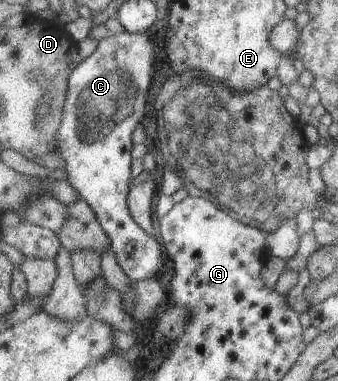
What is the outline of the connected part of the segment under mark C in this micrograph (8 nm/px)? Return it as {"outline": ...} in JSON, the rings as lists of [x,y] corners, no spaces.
{"outline":[[[125,30],[102,37],[95,53],[70,76],[63,120],[55,137],[55,152],[65,159],[66,182],[95,211],[111,239],[111,250],[131,283],[158,278],[165,263],[164,243],[143,230],[128,203],[134,179],[133,131],[145,117],[145,101],[159,53],[159,43],[147,33]]]}

